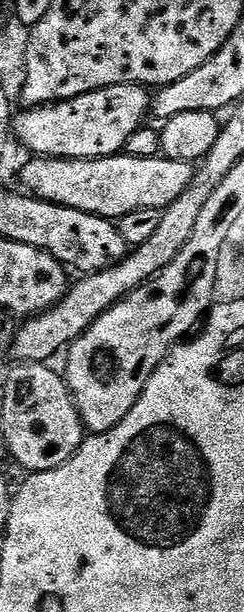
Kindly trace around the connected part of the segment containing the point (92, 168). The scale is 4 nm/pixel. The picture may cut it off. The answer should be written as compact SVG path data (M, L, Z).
M114 154L112 158L41 158L30 159L19 174L19 182L30 197L58 206L118 220L137 208L163 210L195 179L196 167L190 162L162 156L134 158L132 154Z

